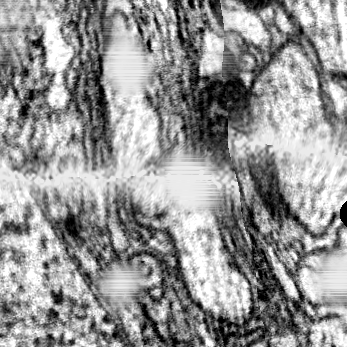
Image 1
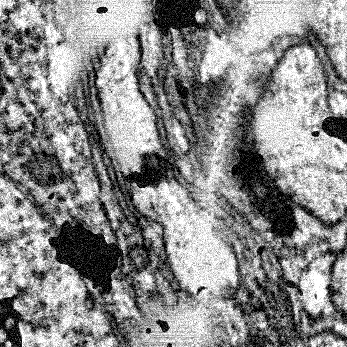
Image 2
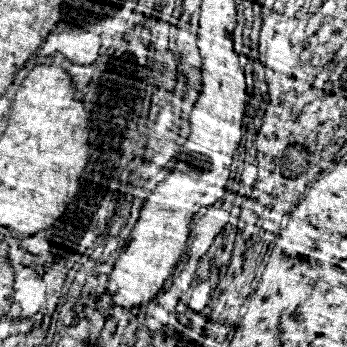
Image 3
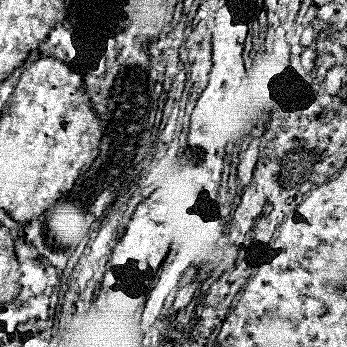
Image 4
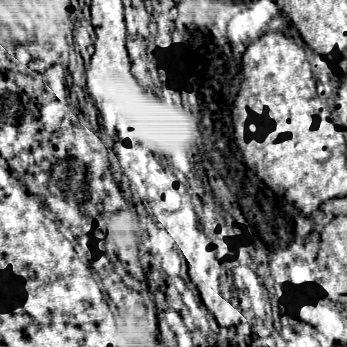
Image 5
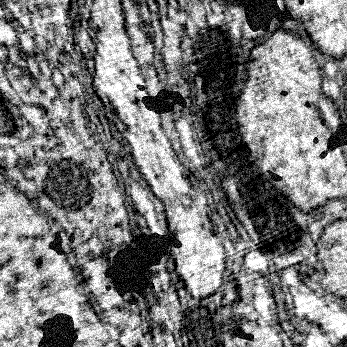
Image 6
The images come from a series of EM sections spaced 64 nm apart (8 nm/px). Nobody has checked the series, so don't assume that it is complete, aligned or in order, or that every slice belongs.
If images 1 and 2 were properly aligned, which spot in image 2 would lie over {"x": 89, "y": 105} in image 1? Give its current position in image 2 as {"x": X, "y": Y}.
{"x": 90, "y": 101}

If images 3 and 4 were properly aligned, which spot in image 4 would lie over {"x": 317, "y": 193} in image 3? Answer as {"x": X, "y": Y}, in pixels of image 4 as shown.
{"x": 314, "y": 199}

